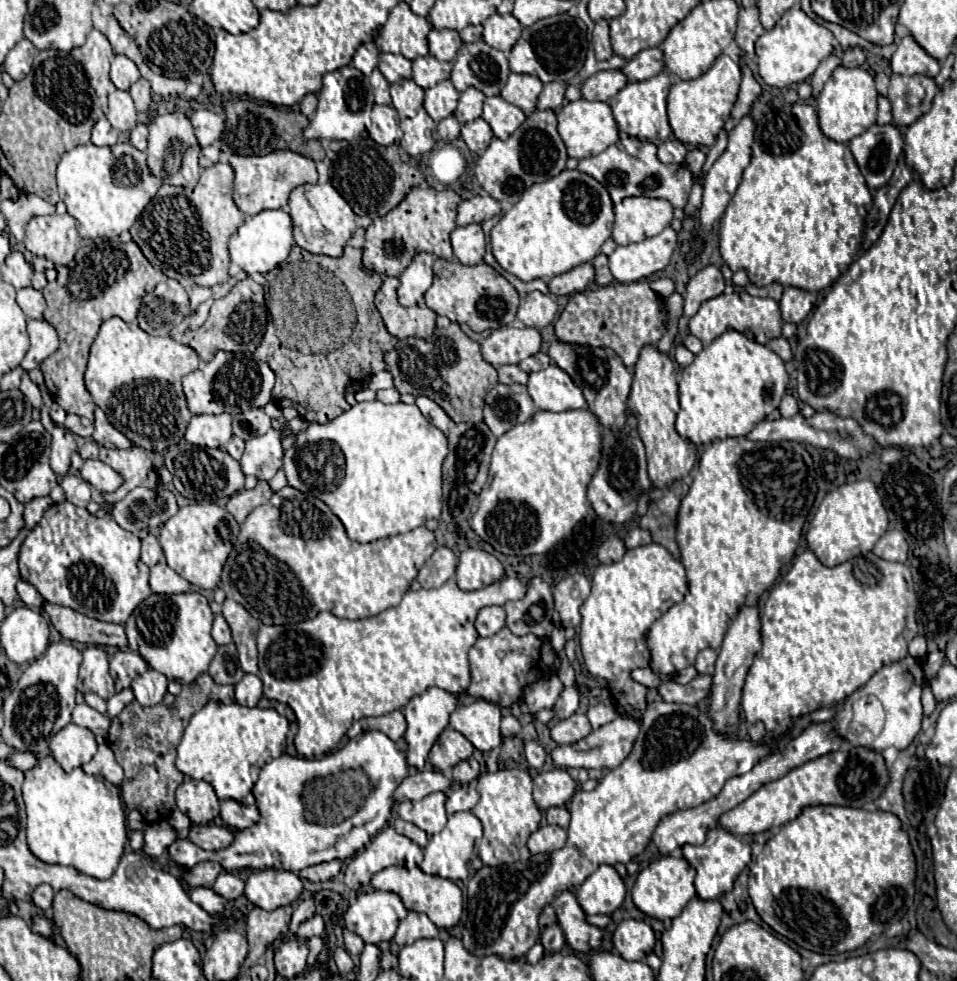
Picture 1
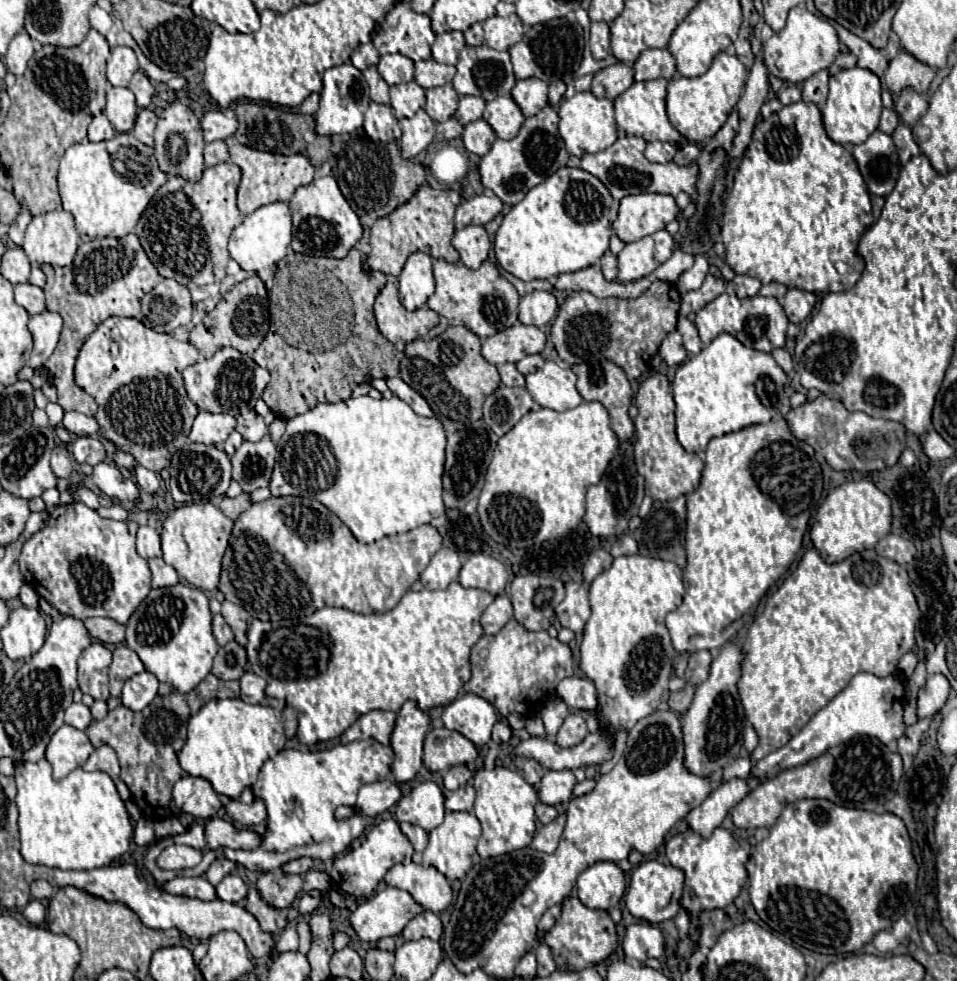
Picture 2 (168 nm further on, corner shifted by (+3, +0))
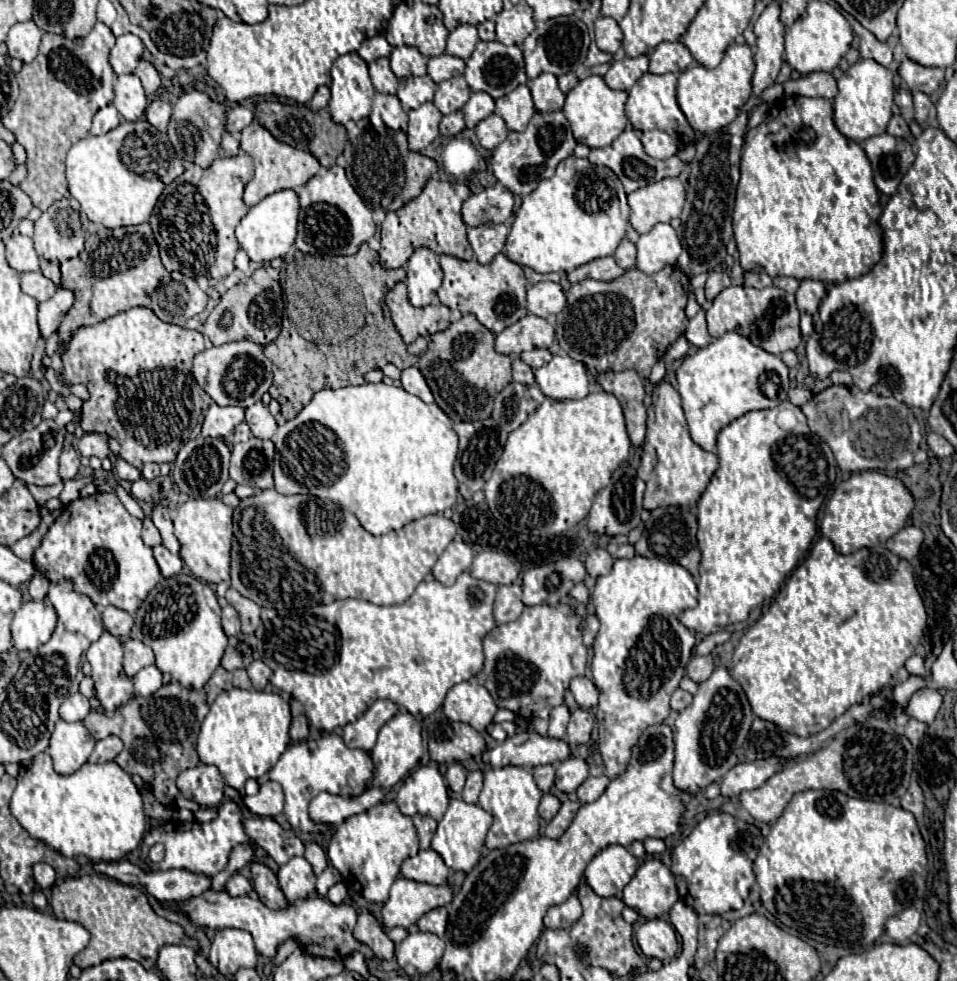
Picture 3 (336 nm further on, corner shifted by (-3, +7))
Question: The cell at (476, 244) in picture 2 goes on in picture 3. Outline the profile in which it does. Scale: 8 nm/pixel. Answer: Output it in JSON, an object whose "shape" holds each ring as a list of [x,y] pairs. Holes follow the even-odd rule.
{"shape":[[[505,225],[469,227],[467,237],[469,237],[469,243],[471,243],[473,251],[475,251],[477,261],[483,263],[483,265],[491,263],[493,257],[503,251],[507,233],[509,233],[509,229]]]}

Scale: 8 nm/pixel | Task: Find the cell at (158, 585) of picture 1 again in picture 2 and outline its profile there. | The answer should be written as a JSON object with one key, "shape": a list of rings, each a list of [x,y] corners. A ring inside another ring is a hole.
{"shape":[[[151,558],[149,560],[149,568],[151,568],[151,574],[153,574],[153,582],[151,586],[153,588],[165,588],[165,586],[175,586],[179,582],[177,578],[177,572],[167,566],[163,562],[163,558]]]}

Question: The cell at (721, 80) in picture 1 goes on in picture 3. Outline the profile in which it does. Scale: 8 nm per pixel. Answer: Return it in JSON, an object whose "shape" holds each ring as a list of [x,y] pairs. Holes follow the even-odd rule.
{"shape":[[[731,43],[727,47],[723,61],[715,69],[693,65],[687,71],[683,71],[677,81],[677,101],[691,127],[707,135],[731,123],[751,97],[753,71],[755,71],[755,61],[749,45],[737,45],[737,43]]]}

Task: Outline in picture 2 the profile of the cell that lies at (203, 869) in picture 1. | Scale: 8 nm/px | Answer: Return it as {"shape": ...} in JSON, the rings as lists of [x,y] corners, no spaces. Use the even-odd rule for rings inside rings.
{"shape":[[[221,858],[221,860],[215,860],[215,862],[209,866],[209,870],[205,872],[205,878],[207,878],[213,886],[217,886],[217,884],[235,868],[235,864],[229,862],[227,858]],[[221,860],[223,860],[223,862],[221,862]]]}

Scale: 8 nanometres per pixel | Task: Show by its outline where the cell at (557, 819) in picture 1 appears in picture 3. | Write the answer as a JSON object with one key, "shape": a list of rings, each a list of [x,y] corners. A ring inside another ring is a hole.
{"shape":[[[547,793],[547,795],[543,795],[543,799],[541,799],[541,803],[539,803],[539,815],[541,815],[545,821],[551,821],[551,819],[557,815],[559,807],[561,807],[559,799],[557,799],[555,795]]]}

